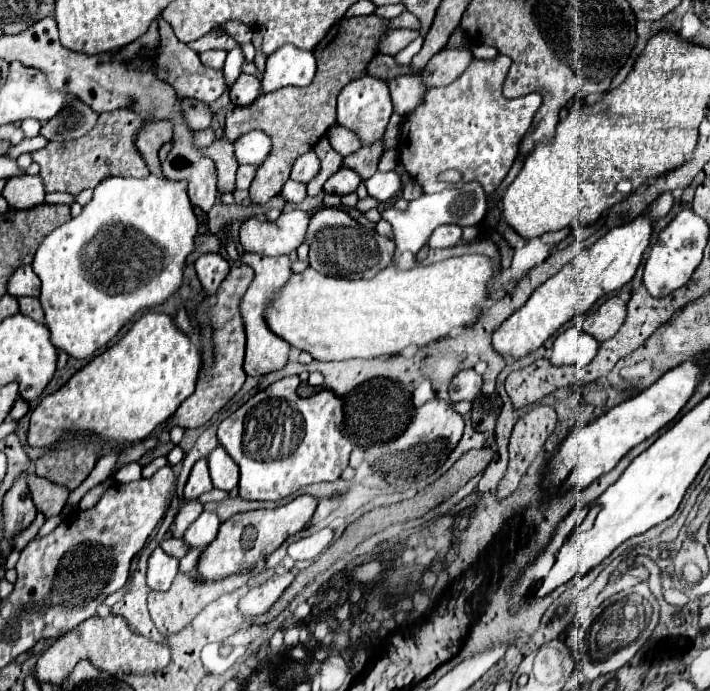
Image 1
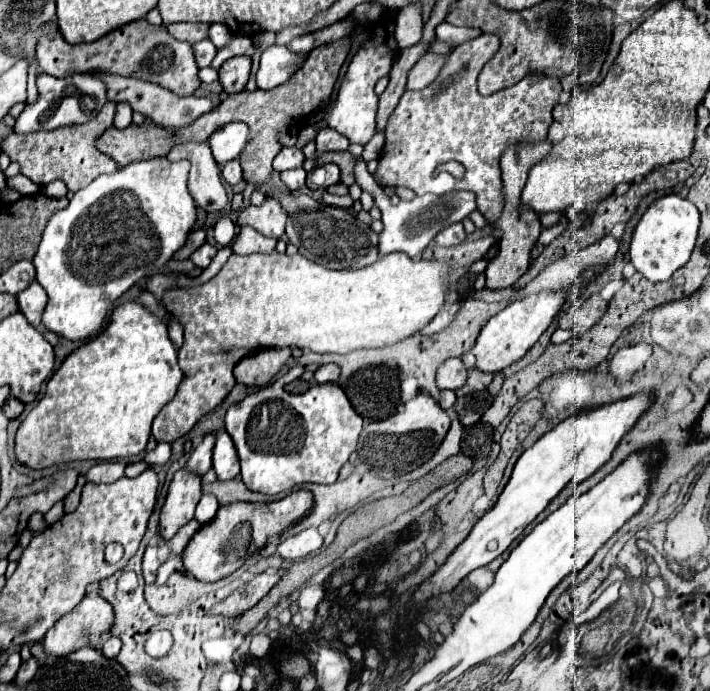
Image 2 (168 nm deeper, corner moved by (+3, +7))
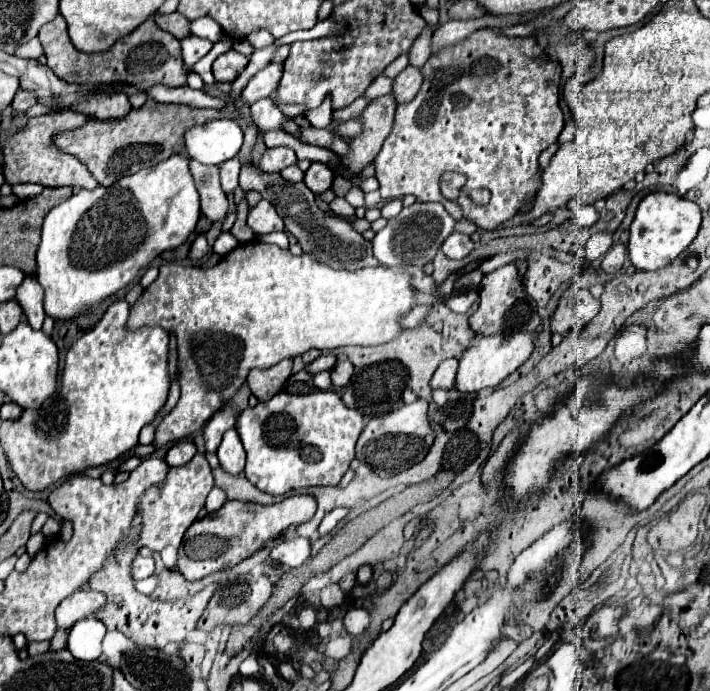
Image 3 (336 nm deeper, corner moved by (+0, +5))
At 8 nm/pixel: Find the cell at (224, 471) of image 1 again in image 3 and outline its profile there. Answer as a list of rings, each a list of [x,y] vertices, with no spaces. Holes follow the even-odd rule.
[[[232,428],[224,434],[222,444],[218,448],[218,460],[220,460],[220,468],[228,474],[240,474],[244,470],[244,462],[246,462],[246,452],[242,448],[242,442],[238,438],[238,432]]]

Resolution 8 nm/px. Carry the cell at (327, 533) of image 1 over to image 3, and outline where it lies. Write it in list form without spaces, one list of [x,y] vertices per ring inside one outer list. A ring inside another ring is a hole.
[[[294,538],[294,540],[284,540],[276,548],[272,548],[270,558],[290,568],[298,568],[310,558],[310,552],[312,552],[310,538]]]

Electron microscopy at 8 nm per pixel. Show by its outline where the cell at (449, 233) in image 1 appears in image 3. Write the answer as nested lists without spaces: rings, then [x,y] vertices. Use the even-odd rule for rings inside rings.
[[[452,232],[442,244],[442,252],[452,260],[462,260],[464,256],[468,256],[472,252],[472,248],[474,248],[474,244],[472,244],[470,236],[460,234],[460,232]]]

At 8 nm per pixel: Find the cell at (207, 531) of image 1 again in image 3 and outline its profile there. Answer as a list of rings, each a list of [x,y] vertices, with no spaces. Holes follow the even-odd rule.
[[[212,488],[208,498],[206,498],[206,510],[208,510],[208,514],[218,512],[224,502],[226,502],[226,494],[220,488]]]

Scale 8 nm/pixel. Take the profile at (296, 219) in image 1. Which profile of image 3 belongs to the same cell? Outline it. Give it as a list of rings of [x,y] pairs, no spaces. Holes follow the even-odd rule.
[[[260,200],[248,214],[248,226],[256,236],[284,230],[284,222],[268,200]]]

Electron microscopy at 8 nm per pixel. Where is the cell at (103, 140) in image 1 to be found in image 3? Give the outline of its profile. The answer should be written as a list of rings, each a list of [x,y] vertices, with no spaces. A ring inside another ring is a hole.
[[[58,112],[58,114],[46,114],[38,118],[30,118],[28,124],[18,130],[14,136],[10,136],[2,146],[4,156],[4,178],[8,184],[42,184],[42,186],[72,186],[72,188],[86,188],[92,190],[98,186],[90,170],[72,154],[62,152],[52,138],[60,136],[66,130],[76,130],[84,124],[88,124],[92,116],[80,114],[80,112]]]

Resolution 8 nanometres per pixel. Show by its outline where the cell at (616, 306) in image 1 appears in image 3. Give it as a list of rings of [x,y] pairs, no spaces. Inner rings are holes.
[[[570,288],[560,298],[560,304],[550,320],[550,328],[552,332],[558,332],[558,334],[584,328],[598,312],[600,312],[600,300],[594,298],[590,290],[578,288],[572,292]]]

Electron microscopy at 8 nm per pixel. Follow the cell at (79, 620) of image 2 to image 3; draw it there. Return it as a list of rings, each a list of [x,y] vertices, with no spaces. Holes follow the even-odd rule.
[[[78,590],[56,608],[58,630],[70,630],[80,618],[96,614],[106,604],[106,596],[94,590]]]

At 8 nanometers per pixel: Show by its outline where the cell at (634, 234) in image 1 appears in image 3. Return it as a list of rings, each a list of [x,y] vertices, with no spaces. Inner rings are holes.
[[[518,330],[518,332],[512,332],[510,336],[506,336],[506,334],[476,336],[474,344],[460,358],[460,368],[458,368],[458,376],[456,376],[456,390],[478,392],[482,388],[498,386],[506,376],[510,376],[514,370],[518,370],[530,358],[536,338],[538,338],[538,330],[536,332]]]

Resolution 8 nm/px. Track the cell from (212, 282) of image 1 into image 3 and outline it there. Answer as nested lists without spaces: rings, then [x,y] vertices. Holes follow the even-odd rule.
[[[200,234],[196,240],[194,240],[194,244],[192,244],[192,250],[190,250],[190,258],[192,260],[202,260],[204,256],[208,256],[210,254],[210,246],[208,246],[208,242],[206,242],[206,236],[204,234]]]

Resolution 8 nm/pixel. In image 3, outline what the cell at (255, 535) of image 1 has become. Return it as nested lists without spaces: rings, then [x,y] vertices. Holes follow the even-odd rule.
[[[296,494],[278,504],[260,506],[252,502],[226,502],[216,514],[208,514],[202,520],[196,520],[184,534],[180,546],[178,572],[190,580],[202,580],[214,572],[232,568],[242,560],[250,558],[256,550],[264,548],[270,538],[278,538],[288,526],[298,526],[310,520],[316,512],[314,498],[310,494]]]

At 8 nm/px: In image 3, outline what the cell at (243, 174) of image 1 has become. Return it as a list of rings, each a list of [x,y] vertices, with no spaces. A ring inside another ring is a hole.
[[[232,158],[222,162],[220,166],[220,180],[222,180],[222,190],[232,192],[238,186],[238,176],[240,176],[240,160]]]

